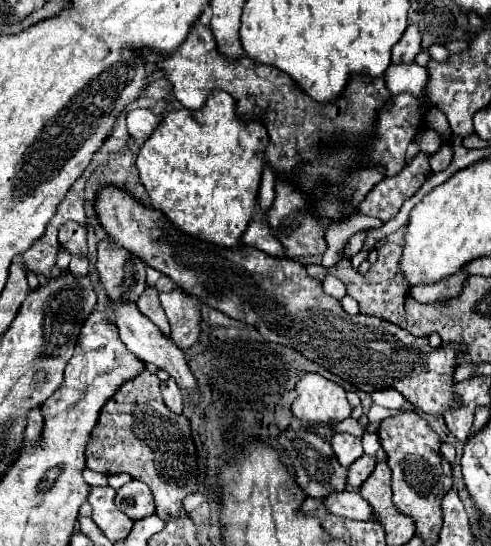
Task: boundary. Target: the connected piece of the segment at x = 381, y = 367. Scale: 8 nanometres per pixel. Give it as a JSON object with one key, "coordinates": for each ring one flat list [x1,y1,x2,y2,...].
{"coordinates":[[102,187,96,207,100,225,114,241,170,277,184,293,200,299,204,305,254,325,266,341,296,349,306,359,366,393,394,387,406,401,426,413,444,413,458,407,452,393,452,373,460,345,432,349,426,337,414,337,384,319,362,313,348,315,340,301,326,295,322,283,306,273,302,263,266,255,246,245,222,249,220,245,198,241,182,233,162,211,142,205,126,189]]}

